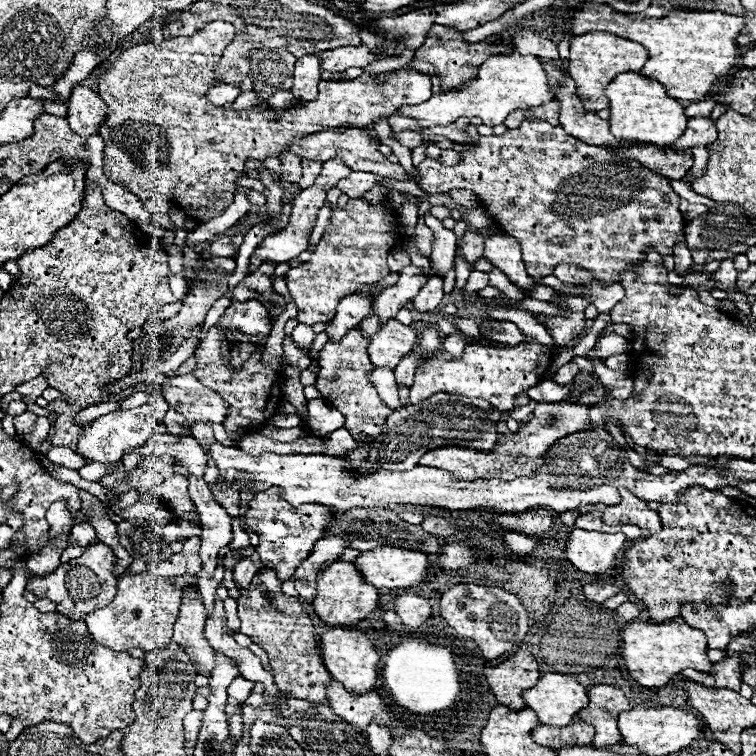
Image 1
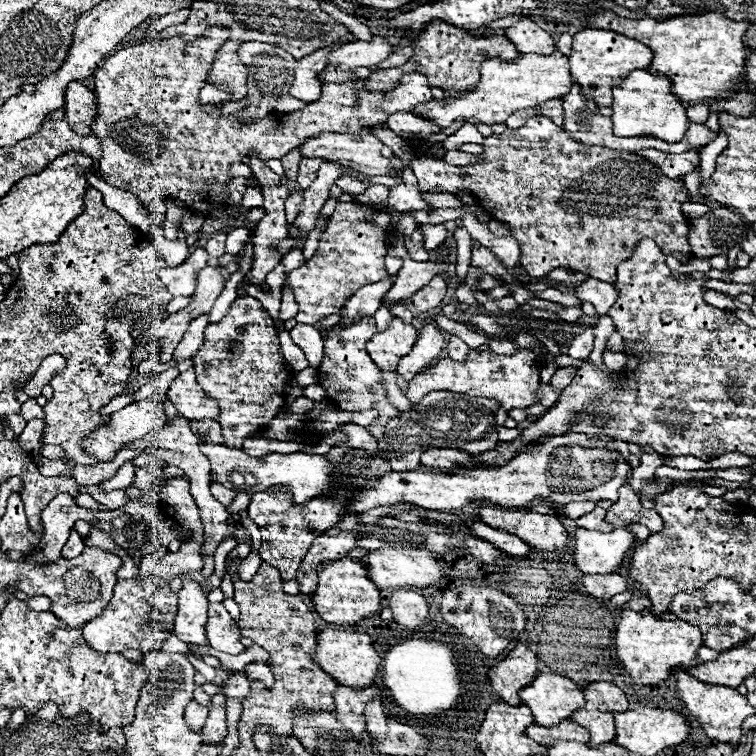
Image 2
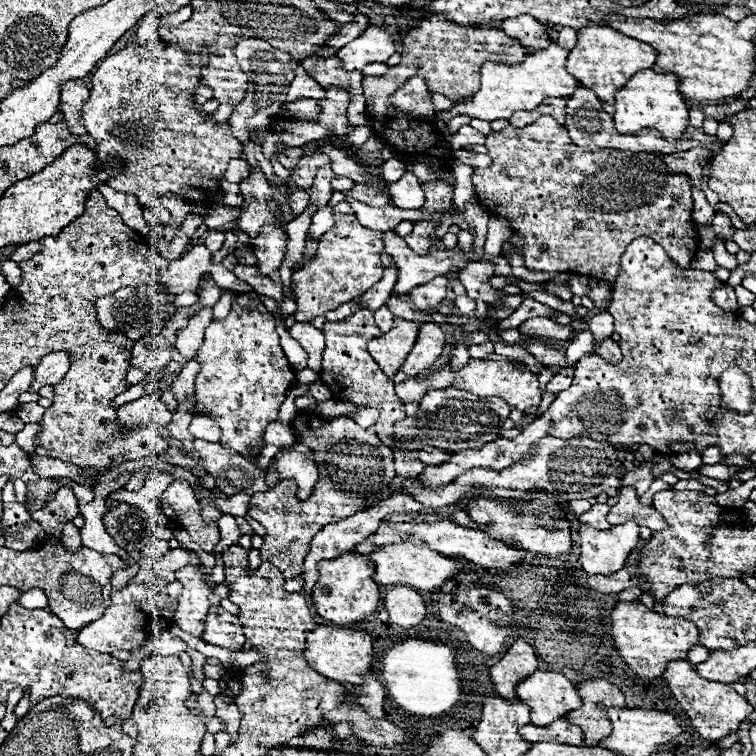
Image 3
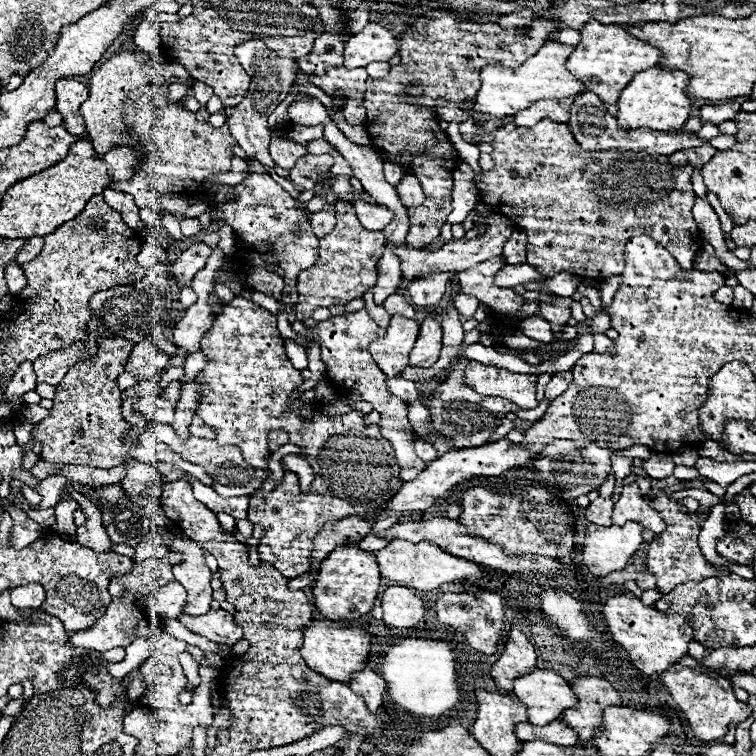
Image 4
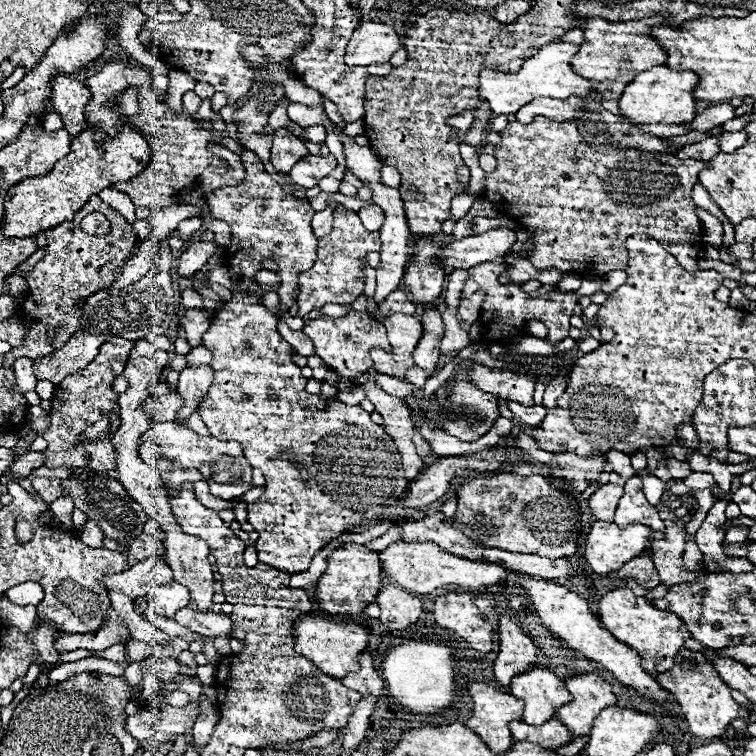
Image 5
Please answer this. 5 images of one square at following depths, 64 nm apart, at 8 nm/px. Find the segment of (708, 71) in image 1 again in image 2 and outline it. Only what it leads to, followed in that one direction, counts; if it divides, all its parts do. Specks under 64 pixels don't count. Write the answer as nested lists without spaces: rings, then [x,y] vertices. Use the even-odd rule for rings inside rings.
[[[606,10],[606,12],[596,12],[586,22],[588,22],[590,28],[614,30],[618,34],[630,36],[630,38],[634,38],[634,40],[650,46],[652,52],[654,52],[654,60],[648,66],[648,70],[650,72],[656,72],[658,76],[668,76],[672,80],[674,94],[682,102],[704,102],[704,100],[718,98],[718,96],[724,98],[732,90],[736,92],[736,88],[742,88],[744,86],[742,80],[746,76],[746,58],[750,56],[750,52],[746,54],[746,44],[744,44],[742,38],[746,36],[746,30],[752,26],[752,22],[748,22],[748,20],[736,22],[736,20],[726,18],[724,14],[708,12],[708,14],[702,14],[702,16],[674,16],[670,20],[658,22],[658,20],[652,20],[652,18],[630,20],[630,18],[622,18],[622,16],[616,16],[614,12],[608,12]]]

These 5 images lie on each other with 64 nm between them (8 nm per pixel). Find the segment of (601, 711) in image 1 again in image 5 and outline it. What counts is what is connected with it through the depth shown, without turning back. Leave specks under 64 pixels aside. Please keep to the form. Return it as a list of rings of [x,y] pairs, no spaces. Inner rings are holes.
[[[596,674],[570,676],[564,682],[568,692],[572,694],[572,702],[560,706],[554,718],[566,724],[566,728],[570,728],[574,736],[590,734],[590,728],[598,718],[600,710],[616,704],[612,686]]]

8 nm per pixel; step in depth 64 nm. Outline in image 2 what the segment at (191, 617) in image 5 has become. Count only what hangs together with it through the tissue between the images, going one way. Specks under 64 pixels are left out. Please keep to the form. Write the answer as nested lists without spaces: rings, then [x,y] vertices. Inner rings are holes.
[[[210,604],[206,638],[212,648],[222,650],[226,654],[240,654],[246,648],[240,644],[240,628],[230,618],[222,604]]]

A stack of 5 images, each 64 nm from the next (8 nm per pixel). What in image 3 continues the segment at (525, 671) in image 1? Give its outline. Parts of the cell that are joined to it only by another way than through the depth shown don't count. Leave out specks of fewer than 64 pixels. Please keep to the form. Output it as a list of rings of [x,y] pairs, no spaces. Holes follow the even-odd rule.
[[[516,636],[504,658],[490,668],[490,676],[502,698],[516,700],[516,684],[536,672],[536,668],[538,660],[534,648],[524,638]]]

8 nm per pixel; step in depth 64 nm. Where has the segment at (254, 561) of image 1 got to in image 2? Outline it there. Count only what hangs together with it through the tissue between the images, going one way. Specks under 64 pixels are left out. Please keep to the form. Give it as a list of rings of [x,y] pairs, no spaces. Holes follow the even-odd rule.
[[[252,550],[252,552],[242,560],[242,564],[240,564],[240,568],[238,568],[240,578],[242,578],[242,580],[250,580],[250,578],[258,572],[260,564],[262,564],[262,560],[260,560],[258,552],[256,552],[256,550]]]

